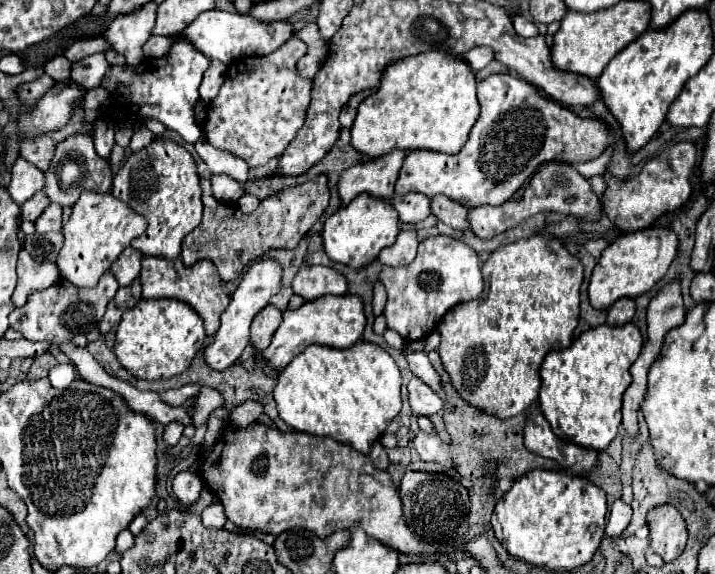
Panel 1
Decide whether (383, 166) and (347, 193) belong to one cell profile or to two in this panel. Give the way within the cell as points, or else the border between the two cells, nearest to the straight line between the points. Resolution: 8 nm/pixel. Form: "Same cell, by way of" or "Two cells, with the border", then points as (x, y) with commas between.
Same cell, by way of (368, 180)

